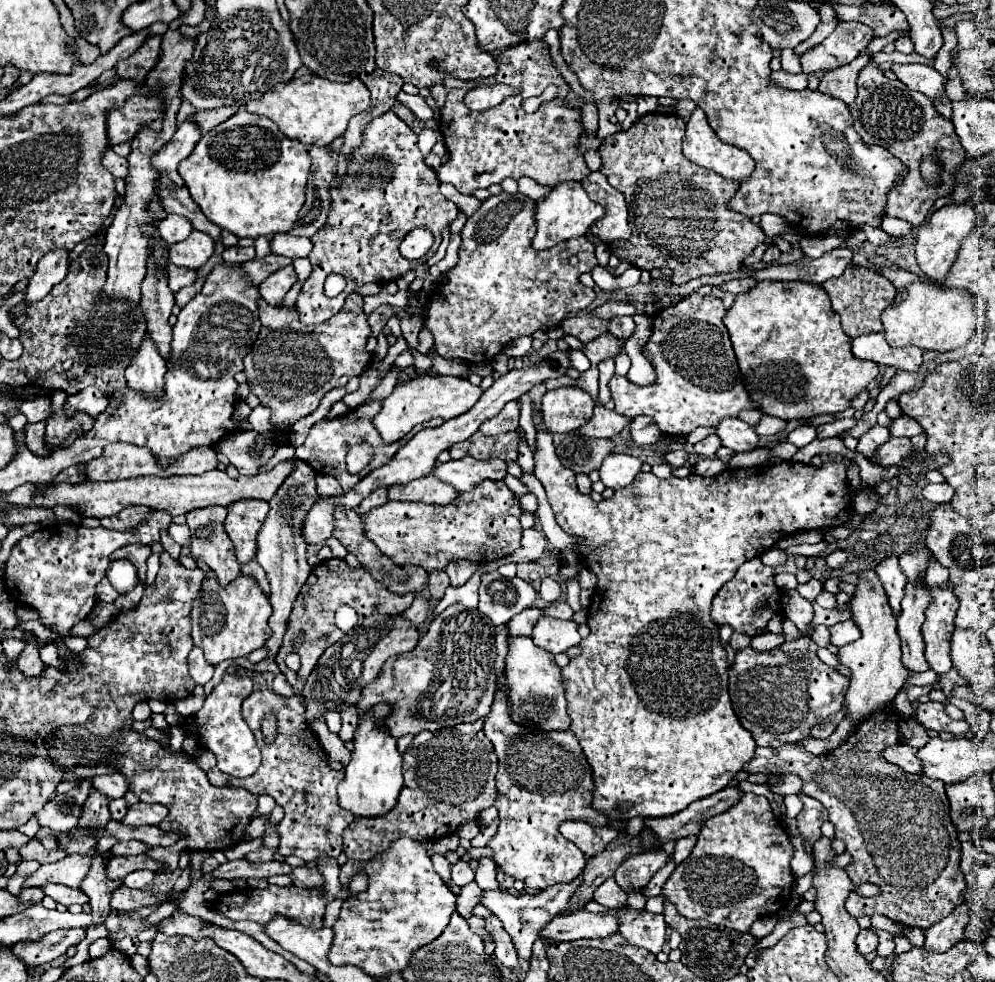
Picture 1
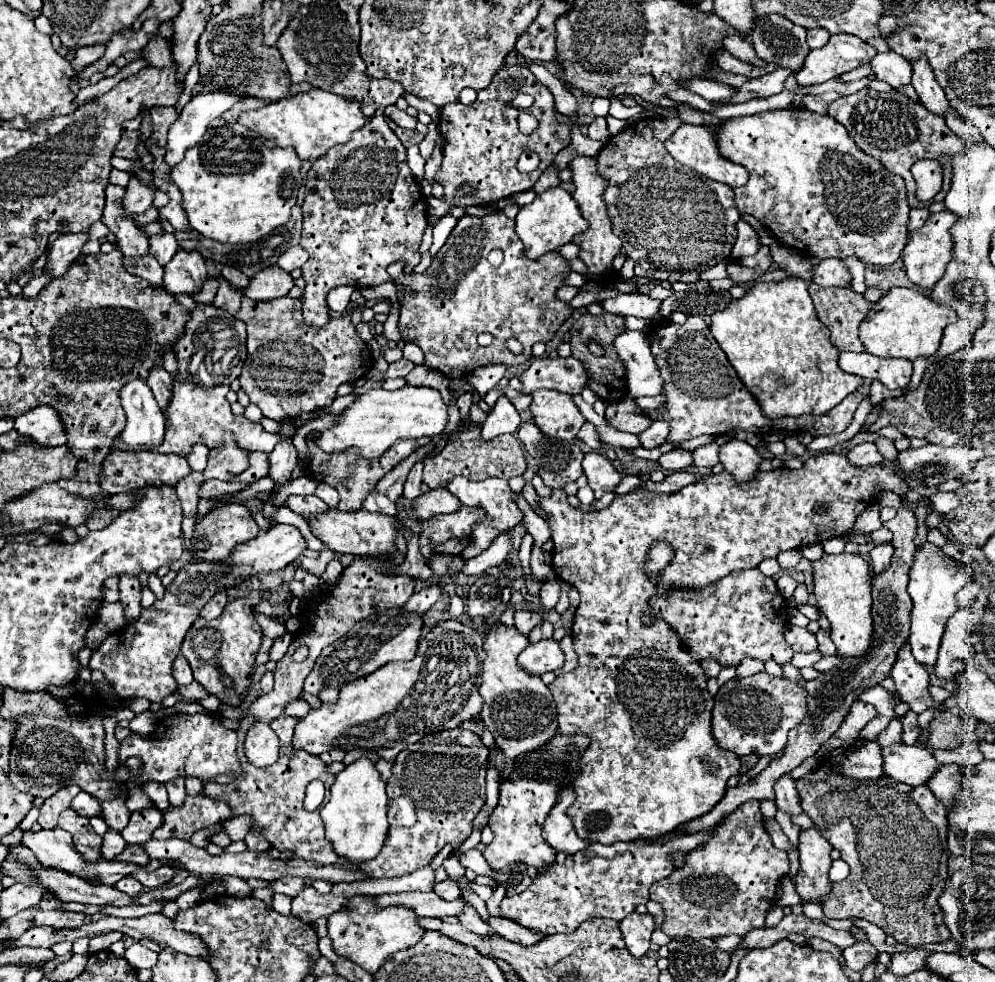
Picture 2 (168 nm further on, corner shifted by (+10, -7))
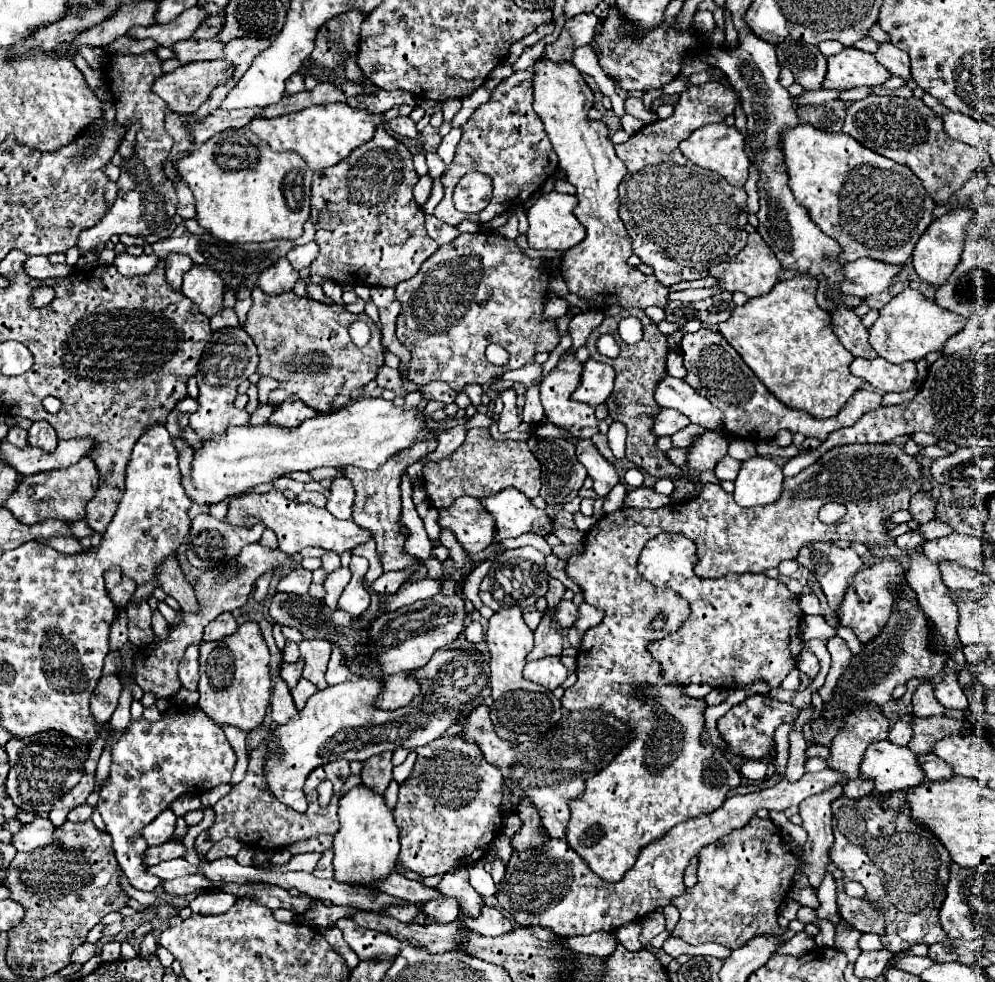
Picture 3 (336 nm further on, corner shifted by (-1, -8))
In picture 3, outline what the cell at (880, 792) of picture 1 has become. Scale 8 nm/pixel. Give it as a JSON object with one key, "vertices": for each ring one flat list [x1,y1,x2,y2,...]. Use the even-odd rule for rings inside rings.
{"vertices":[[900,792,888,794,888,812,880,808,880,798,882,794,874,796,870,794,868,798,862,798,860,802,852,802,850,798,838,798,832,804,834,820,832,820,832,830,834,830,834,844,830,848,830,862,834,862,846,876,844,880,838,880,838,912,842,920,846,920,850,926,854,926,860,932,874,932,882,938,884,948,892,950,898,954,900,950,908,950,914,944,936,944,946,940,946,934,938,922,938,912,944,904,946,898,946,884,948,884,948,868,952,860,948,858,948,850,932,838,926,830,920,830,920,826,912,826,912,818,908,818,908,810,900,804],[846,882,860,882,866,890,866,898,850,898,844,892],[870,902,876,902,880,906,880,912,870,908]]}

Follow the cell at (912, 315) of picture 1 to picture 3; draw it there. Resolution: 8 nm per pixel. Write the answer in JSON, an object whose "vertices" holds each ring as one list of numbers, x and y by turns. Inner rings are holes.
{"vertices":[[906,288,880,310,878,320,870,328,870,344,878,352,878,356,886,358,892,364,906,360,916,362,934,350,942,350,944,342,958,334,966,326,966,322,968,320,964,316,940,308,934,300,924,298,918,290]]}

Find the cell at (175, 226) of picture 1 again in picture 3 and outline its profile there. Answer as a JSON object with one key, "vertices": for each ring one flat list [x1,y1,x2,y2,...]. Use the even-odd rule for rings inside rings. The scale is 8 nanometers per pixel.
{"vertices":[[170,254,166,258,166,282,172,290,180,290,182,276,192,268,192,260,182,254]]}

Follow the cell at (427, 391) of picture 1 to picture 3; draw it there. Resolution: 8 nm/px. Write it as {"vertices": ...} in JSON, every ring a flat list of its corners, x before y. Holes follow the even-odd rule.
{"vertices":[[360,398,332,414,304,420,296,428,274,424,230,426,226,434,212,436,202,442,200,450,194,450,190,474,182,476,182,486,194,504,218,504,292,472,312,472,322,466,358,466,364,470,376,470,392,454,412,446,412,442,434,438,430,430,424,430,422,418,422,412,416,416,414,408,402,410,382,398]]}

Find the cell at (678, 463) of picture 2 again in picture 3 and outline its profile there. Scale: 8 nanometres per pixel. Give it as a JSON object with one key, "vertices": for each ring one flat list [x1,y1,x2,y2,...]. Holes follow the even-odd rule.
{"vertices":[[706,432,696,440,694,446,688,448,690,458,688,458,688,468,702,472,702,470,714,470,718,460,728,456,728,440,720,432]]}

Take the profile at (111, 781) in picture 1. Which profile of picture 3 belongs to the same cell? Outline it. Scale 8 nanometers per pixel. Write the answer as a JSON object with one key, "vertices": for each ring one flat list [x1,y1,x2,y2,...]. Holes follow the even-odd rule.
{"vertices":[[82,804,82,806,78,806,78,808,74,808,74,810,68,812,68,820,70,822,86,822,86,820,90,820,92,810,94,808,90,808,88,804]]}

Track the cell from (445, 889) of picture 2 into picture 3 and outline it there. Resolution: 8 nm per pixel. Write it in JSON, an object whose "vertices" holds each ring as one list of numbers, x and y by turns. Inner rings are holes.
{"vertices":[[440,896,438,900,432,900,428,904,424,904,422,912,432,918,436,924,448,924,448,922,454,922,456,916,458,916,458,902,454,898,448,898,448,896]]}

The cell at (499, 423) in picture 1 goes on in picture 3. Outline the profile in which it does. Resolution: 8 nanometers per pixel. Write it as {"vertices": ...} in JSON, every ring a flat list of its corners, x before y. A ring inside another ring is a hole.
{"vertices":[[510,388,510,390,502,392,500,398,504,402,504,408,502,408,500,416,498,416,498,430,502,434,506,434,506,432,514,430,522,420,520,420,520,414,516,410,516,392]]}

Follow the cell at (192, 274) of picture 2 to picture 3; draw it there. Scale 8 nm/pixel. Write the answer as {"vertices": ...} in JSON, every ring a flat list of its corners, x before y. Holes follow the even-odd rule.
{"vertices":[[194,264,188,274,184,274,182,294,190,298,208,318,224,310,224,280,206,266]]}

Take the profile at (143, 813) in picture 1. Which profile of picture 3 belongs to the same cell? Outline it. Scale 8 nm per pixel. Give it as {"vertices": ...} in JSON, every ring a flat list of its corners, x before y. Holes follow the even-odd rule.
{"vertices":[[164,810,156,820,152,820,144,830,142,836,150,846,160,846,168,842,176,828,176,816,172,810]]}

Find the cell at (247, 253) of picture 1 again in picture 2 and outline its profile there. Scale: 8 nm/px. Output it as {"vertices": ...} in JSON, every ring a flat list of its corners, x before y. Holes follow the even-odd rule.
{"vertices":[[225,265,225,267,223,267,223,271,221,271,221,275,223,275,229,283,233,283,235,287,239,287,239,289,243,289,243,287,247,287,247,285,249,285,249,277,245,277,237,267]]}

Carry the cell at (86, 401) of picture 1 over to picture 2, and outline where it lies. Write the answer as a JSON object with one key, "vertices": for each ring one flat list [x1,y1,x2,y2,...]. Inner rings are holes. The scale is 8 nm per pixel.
{"vertices":[[39,405,15,419,15,429,37,441,45,447,57,447,67,443,67,429,63,423,61,413,57,413,55,407]]}

